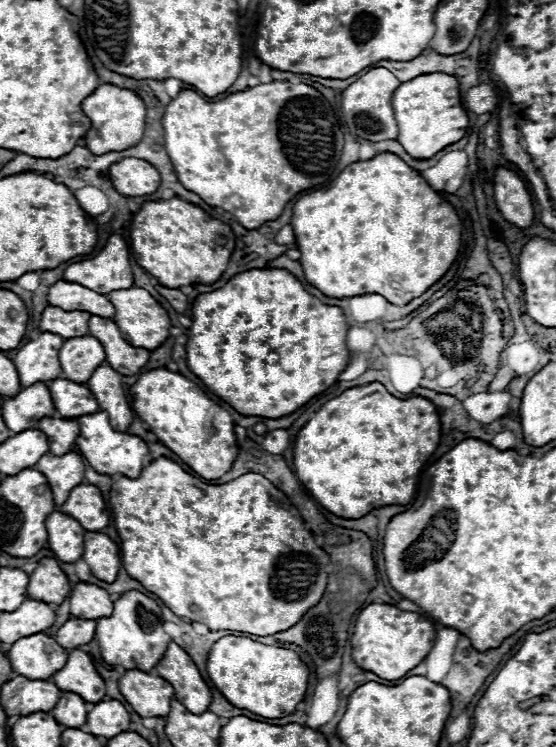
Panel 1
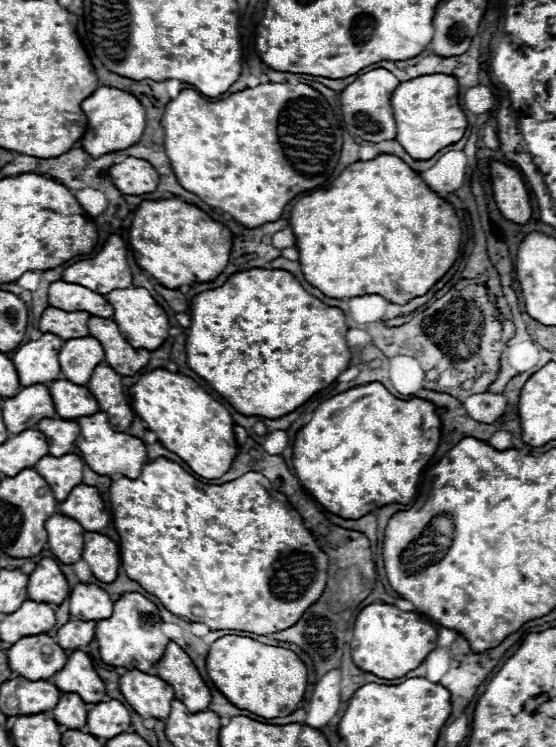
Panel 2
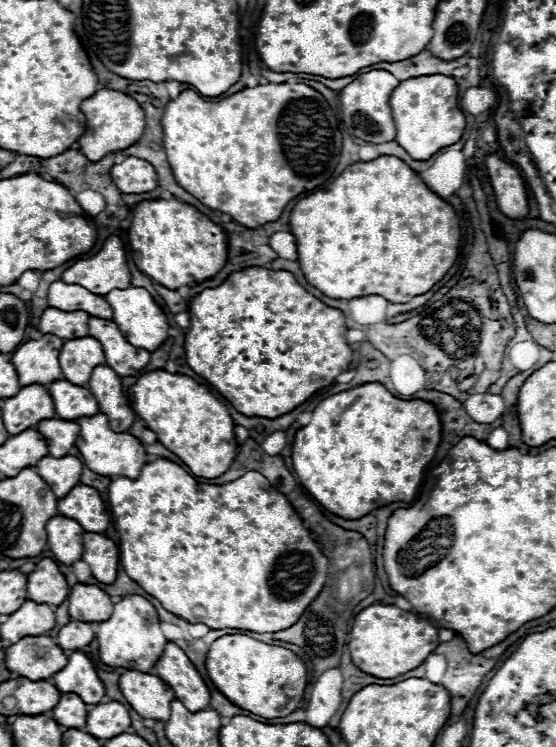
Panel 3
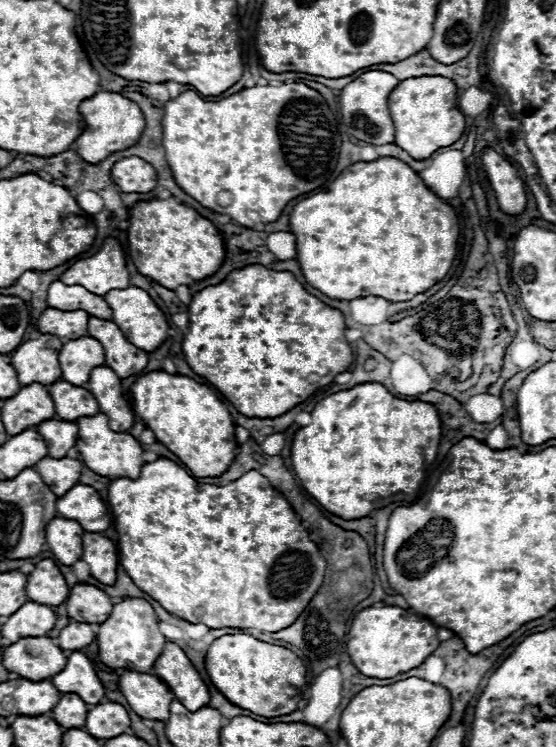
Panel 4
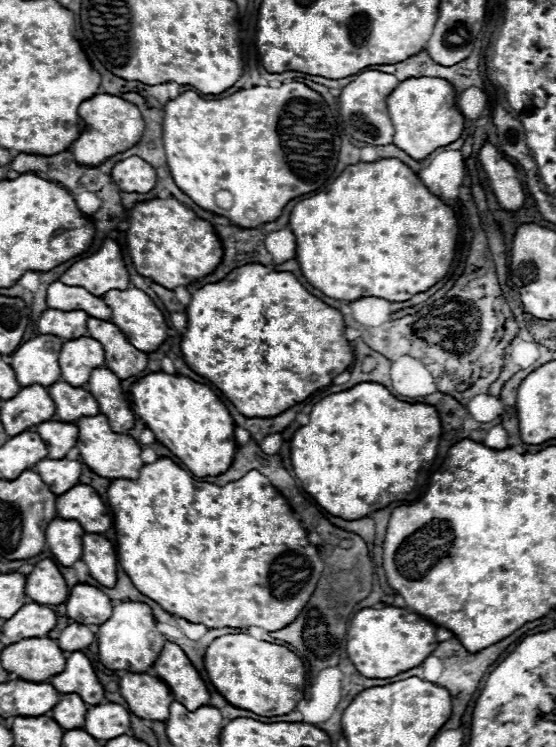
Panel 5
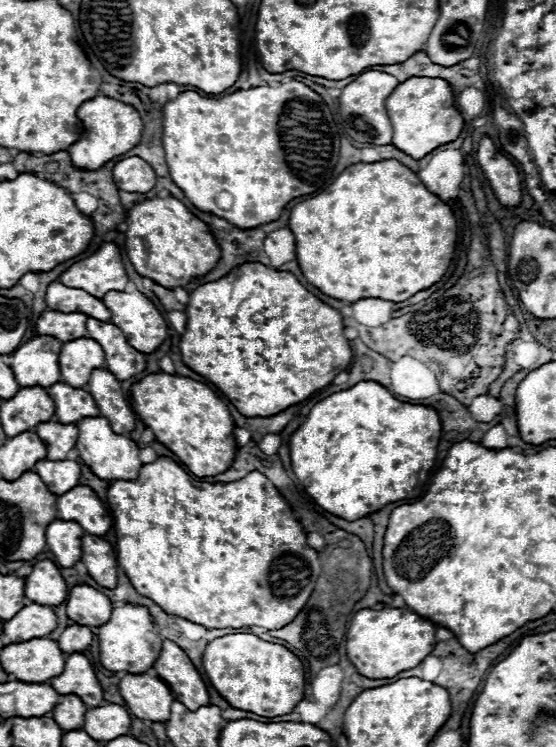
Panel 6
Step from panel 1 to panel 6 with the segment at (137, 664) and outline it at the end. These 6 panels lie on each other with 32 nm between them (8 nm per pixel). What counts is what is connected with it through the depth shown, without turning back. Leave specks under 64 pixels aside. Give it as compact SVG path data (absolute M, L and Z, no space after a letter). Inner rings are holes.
M136 604L116 606L110 620L100 626L98 642L100 642L100 662L106 670L112 672L120 672L120 670L130 674L148 672L162 650L162 636L154 626L148 608Z

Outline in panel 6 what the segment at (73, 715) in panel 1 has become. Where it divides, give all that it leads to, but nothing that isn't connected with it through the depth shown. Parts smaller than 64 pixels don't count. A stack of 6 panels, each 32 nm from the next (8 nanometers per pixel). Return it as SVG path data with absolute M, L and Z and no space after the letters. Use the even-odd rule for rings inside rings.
M66 694L62 696L60 704L56 704L56 708L52 710L52 718L56 720L56 724L62 730L76 730L84 726L84 714L86 714L88 706L80 700L80 696L76 694Z

